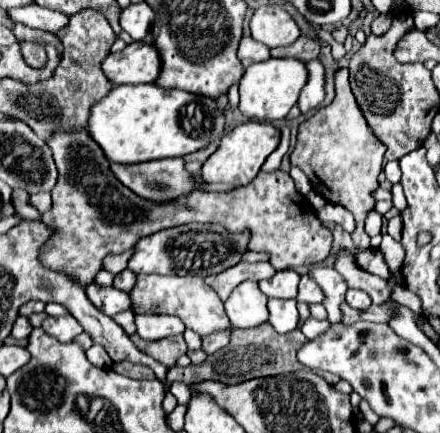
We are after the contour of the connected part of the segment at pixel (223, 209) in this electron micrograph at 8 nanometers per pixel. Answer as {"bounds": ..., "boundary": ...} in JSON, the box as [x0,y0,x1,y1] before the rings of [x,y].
{"bounds":[41,129,331,287],"boundary":[[[81,129],[79,133],[55,131],[47,145],[55,157],[59,181],[51,191],[53,209],[43,213],[43,223],[57,229],[57,233],[41,251],[41,261],[45,261],[45,265],[51,263],[53,269],[77,273],[77,279],[83,287],[89,285],[89,281],[95,281],[95,275],[103,269],[103,259],[109,253],[123,253],[135,247],[141,237],[189,221],[221,223],[231,233],[249,229],[249,249],[267,251],[271,255],[269,263],[275,269],[315,265],[331,251],[331,231],[315,217],[313,207],[295,189],[289,173],[261,171],[249,185],[231,193],[197,191],[181,201],[171,201],[169,205],[153,205],[119,183],[109,169],[105,153],[93,141],[87,129]]]}

